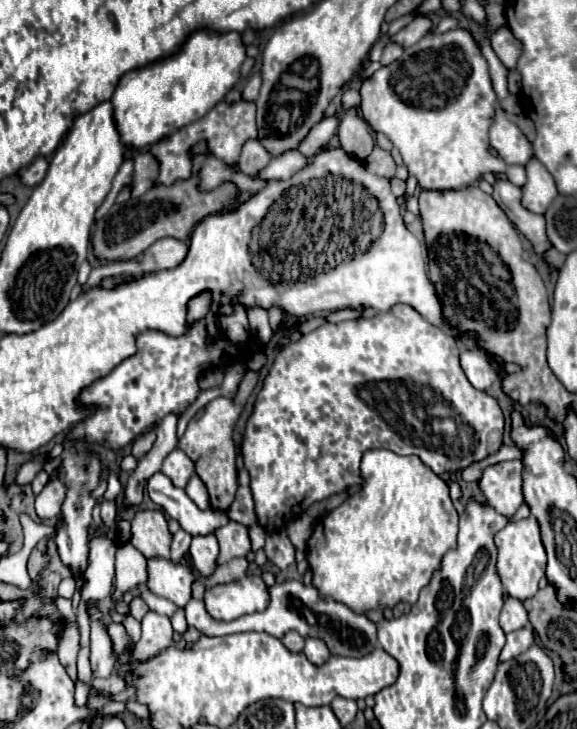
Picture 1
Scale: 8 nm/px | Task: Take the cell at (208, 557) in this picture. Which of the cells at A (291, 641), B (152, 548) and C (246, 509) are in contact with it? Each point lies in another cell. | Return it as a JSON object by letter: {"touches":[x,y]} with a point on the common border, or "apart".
{"A":"apart","B":"apart","C":"apart"}

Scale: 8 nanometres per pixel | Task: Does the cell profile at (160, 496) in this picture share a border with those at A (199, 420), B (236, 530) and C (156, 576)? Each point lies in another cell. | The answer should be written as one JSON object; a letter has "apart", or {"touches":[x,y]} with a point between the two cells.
{"A":{"touches":[218,509]},"B":{"touches":[222,525]},"C":"apart"}

